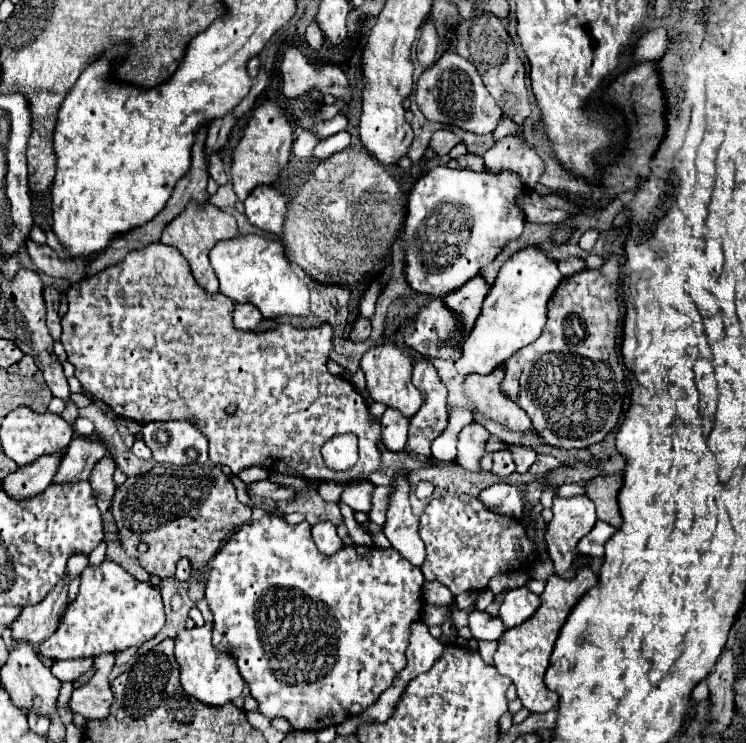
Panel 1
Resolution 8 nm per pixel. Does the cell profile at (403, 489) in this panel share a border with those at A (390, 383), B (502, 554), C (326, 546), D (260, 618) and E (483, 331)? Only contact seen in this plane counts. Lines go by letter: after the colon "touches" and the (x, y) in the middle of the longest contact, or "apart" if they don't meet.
A: apart
B: touches (422, 541)
C: apart
D: touches (405, 557)
E: apart

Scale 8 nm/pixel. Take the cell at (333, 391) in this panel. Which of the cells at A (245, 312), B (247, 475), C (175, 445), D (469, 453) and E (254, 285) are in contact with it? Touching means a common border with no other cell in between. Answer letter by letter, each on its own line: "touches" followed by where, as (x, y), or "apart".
A: touches (235, 325)
B: touches (253, 466)
C: touches (192, 425)
D: apart
E: touches (227, 296)

